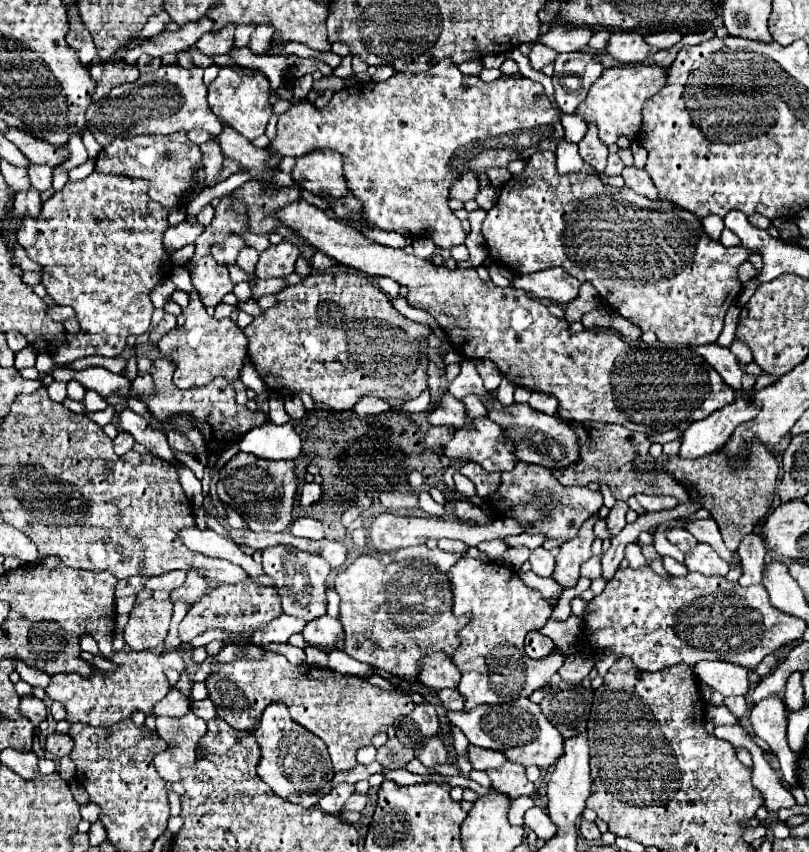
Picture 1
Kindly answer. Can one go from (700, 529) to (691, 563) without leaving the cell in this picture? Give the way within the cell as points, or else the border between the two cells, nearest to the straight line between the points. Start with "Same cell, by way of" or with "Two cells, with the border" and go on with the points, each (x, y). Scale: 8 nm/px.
Two cells, with the border (699, 543), (706, 543), (712, 546), (718, 553), (718, 556), (730, 564)

